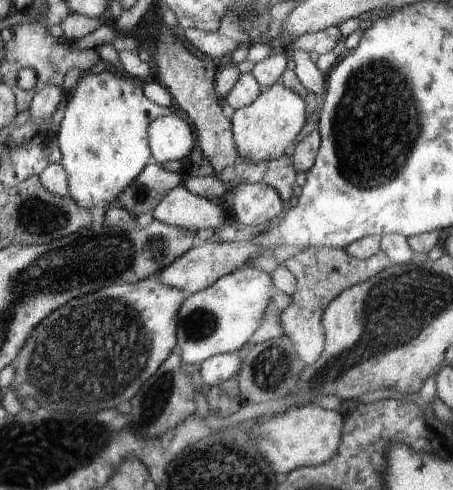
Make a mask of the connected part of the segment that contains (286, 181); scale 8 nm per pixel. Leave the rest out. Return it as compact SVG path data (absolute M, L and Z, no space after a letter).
M166 26L158 31L157 39L158 54L152 57L151 62L156 81L166 86L164 88L170 93L173 103L186 112L194 123L198 135L198 146L202 149L203 156L206 156L212 164L214 175L220 181L232 185L242 183L267 185L278 192L282 201L293 200L291 193L297 171L290 153L264 163L248 163L237 156L230 122L218 105L214 92L218 62L198 56L185 43L178 30L172 30Z

